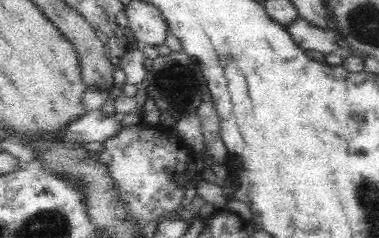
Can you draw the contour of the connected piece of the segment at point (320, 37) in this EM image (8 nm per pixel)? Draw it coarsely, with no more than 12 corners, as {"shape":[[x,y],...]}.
{"shape":[[303,18],[287,30],[302,49],[326,55],[339,48],[333,30]]}

